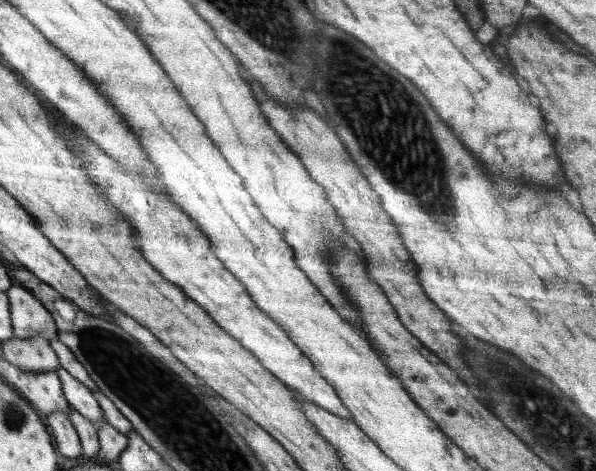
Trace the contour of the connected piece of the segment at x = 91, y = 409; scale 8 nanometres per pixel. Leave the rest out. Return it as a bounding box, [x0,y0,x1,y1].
[56,367,104,427]

